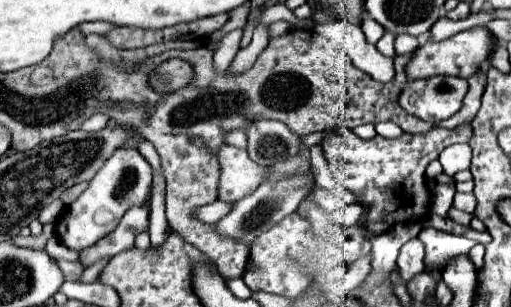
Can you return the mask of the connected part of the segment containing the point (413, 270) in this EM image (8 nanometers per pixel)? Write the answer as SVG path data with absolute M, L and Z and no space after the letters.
M412 238L408 240L402 248L400 248L400 256L398 256L398 266L400 266L400 276L404 282L412 280L416 274L424 272L424 244L420 238Z

